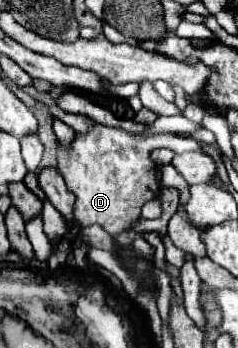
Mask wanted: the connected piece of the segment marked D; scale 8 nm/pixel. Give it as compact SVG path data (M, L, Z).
M96 124L88 134L76 134L76 140L72 142L70 150L58 146L58 172L64 176L68 190L76 196L74 204L74 218L80 226L90 226L98 224L102 226L108 234L118 234L122 230L128 230L134 226L140 218L140 210L148 200L154 200L160 192L160 182L158 182L158 172L154 162L150 160L150 152L154 148L182 148L182 150L200 150L204 152L202 144L196 140L188 138L178 138L172 134L164 136L154 136L154 138L142 138L138 134L130 134L120 128L106 128Z

